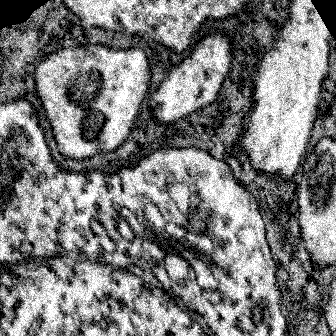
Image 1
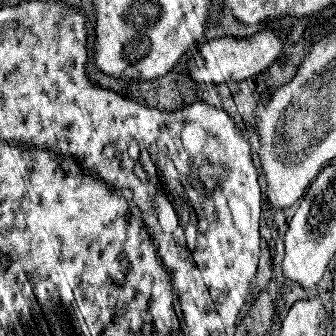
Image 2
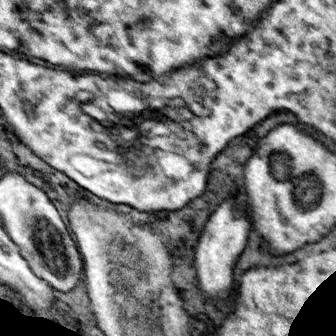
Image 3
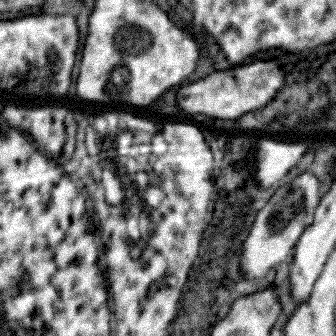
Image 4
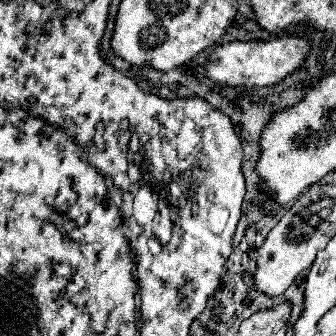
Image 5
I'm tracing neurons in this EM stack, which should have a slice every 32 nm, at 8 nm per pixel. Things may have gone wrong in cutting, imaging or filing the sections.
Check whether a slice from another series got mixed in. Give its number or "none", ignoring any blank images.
none

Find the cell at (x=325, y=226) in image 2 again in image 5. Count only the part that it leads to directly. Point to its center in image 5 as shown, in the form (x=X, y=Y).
(x=290, y=249)

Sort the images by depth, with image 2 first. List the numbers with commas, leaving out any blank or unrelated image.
2, 3, 5, 1, 4

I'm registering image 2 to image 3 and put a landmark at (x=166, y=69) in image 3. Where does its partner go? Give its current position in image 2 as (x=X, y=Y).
(x=117, y=198)

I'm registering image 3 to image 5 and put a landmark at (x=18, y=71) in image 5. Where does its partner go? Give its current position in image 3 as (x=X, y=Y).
(x=293, y=29)

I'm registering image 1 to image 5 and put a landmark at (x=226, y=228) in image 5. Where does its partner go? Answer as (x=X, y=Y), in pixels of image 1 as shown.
(x=259, y=239)

